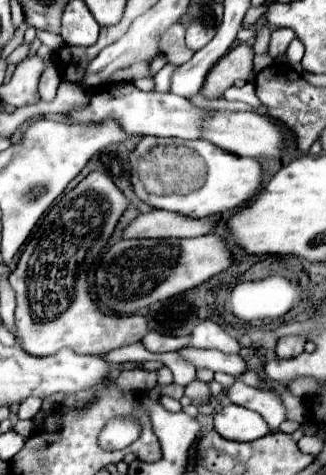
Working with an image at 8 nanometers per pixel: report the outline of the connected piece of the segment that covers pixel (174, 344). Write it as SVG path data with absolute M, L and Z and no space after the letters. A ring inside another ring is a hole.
M151 331L145 335L145 339L141 341L145 345L145 349L153 351L153 353L165 353L165 351L179 351L181 347L189 345L189 337L167 337L167 335L157 335L157 331Z

